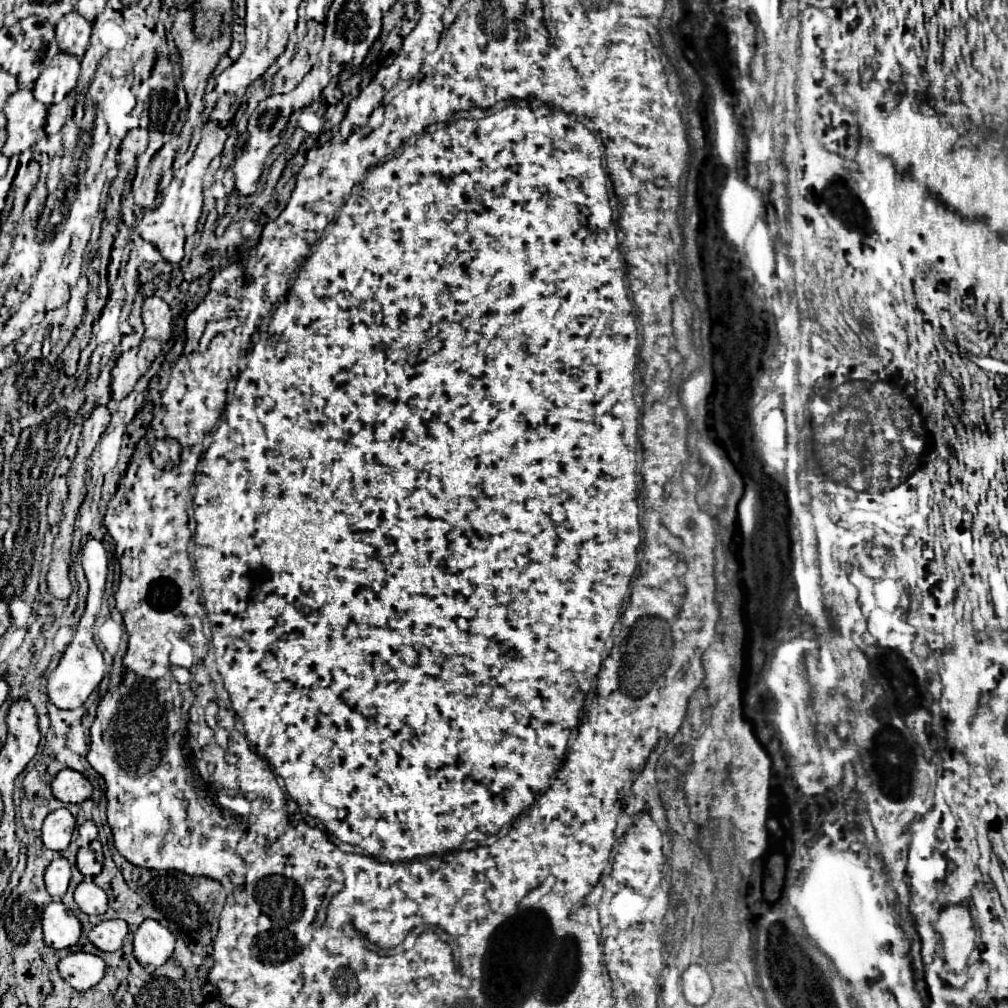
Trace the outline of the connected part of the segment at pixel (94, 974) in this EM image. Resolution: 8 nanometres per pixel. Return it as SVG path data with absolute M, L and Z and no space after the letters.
M68 953L58 963L60 977L78 991L88 991L94 987L106 971L106 963L90 953Z

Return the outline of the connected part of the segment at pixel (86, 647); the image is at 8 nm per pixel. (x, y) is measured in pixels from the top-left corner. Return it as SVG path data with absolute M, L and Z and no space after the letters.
M86 615L80 619L72 643L68 645L66 653L62 655L58 667L48 677L48 697L60 709L76 709L76 707L80 707L88 699L88 695L100 685L100 681L104 677L106 665L104 665L102 653L98 651L94 639L92 639L92 623L94 623L92 619L86 621Z

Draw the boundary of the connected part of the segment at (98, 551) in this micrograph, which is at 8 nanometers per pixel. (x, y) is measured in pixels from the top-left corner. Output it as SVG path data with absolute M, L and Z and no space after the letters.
M88 541L82 549L82 567L86 573L86 579L90 583L88 591L88 601L86 601L86 611L84 613L98 613L104 597L104 581L106 581L106 571L108 571L108 559L106 551L100 541Z

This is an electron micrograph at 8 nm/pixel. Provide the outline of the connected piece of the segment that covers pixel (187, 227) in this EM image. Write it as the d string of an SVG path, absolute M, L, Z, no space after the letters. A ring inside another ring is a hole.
M206 127L204 131L214 131L214 143L210 141L212 137L204 137L200 141L200 145L196 147L196 153L194 157L190 159L188 165L180 167L176 173L174 173L174 179L172 183L164 189L164 201L160 207L156 209L148 209L144 213L144 217L140 219L140 223L136 225L136 233L142 235L142 239L154 243L158 247L158 251L162 253L162 257L170 263L178 263L182 261L184 257L184 243L186 235L194 235L196 229L198 229L198 219L202 215L202 177L206 173L206 167L210 165L210 161L220 155L220 143L216 143L218 139L222 141L224 139L224 129L218 129L218 127ZM208 145L214 145L214 147L208 147Z

